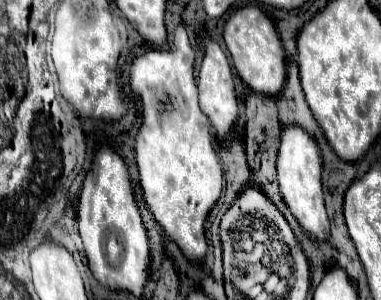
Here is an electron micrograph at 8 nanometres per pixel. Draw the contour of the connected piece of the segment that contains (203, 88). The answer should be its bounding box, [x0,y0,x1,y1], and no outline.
[198,39,238,141]

